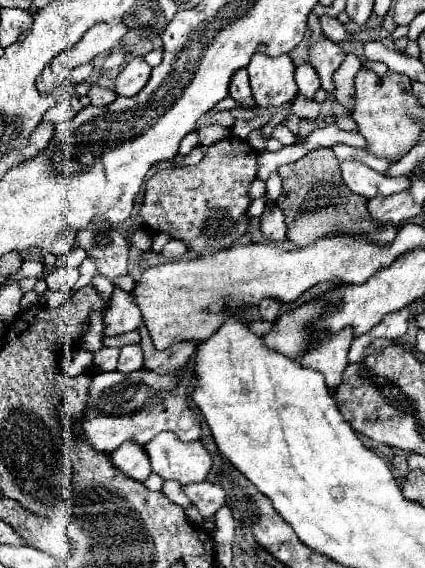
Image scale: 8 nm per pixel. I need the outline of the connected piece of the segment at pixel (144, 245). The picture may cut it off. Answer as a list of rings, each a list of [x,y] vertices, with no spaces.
[[[135,232],[133,234],[133,246],[139,250],[139,252],[151,252],[153,248],[151,248],[151,238],[147,236],[147,234],[143,234],[143,232]]]

